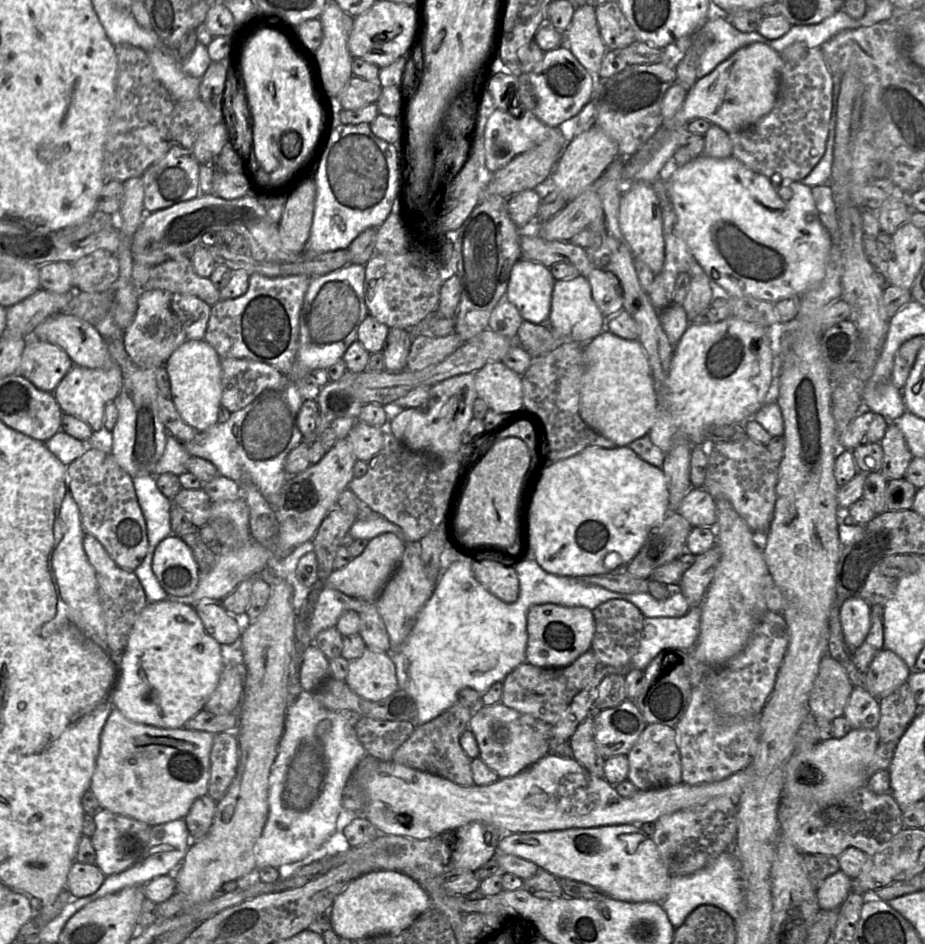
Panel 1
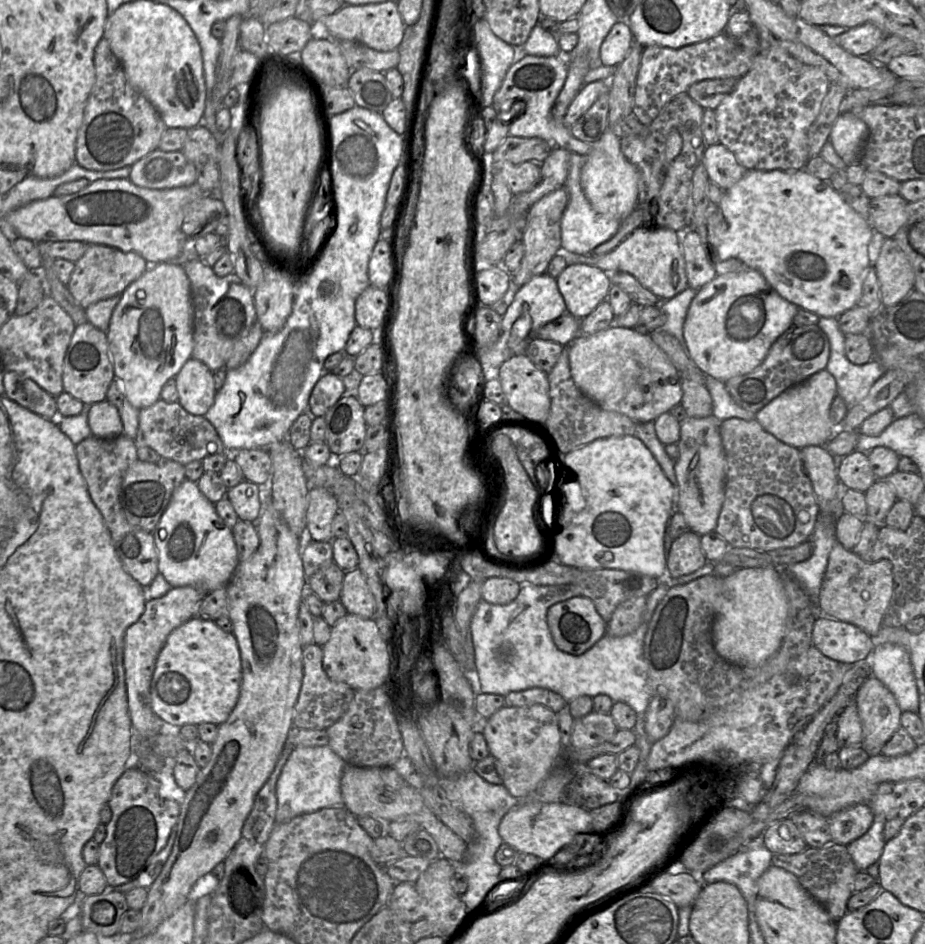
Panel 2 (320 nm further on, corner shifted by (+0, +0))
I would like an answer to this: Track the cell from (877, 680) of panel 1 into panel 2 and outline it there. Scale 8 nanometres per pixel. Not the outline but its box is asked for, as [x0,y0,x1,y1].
[854,676,902,756]

